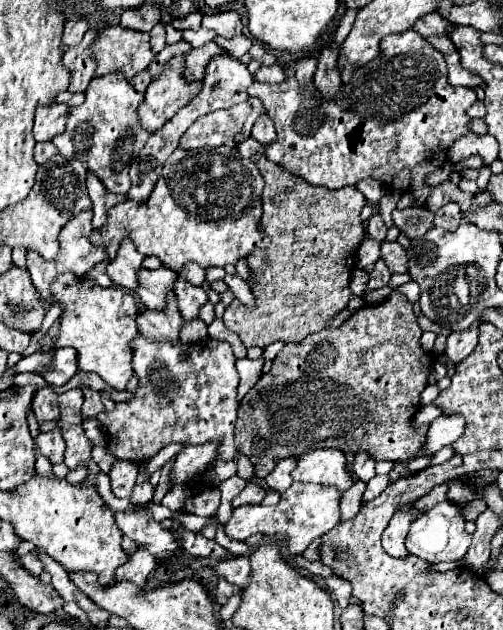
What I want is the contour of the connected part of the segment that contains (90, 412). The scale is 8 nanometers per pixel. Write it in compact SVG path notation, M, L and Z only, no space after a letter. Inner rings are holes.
M85 387L85 403L83 403L83 411L81 411L83 419L97 417L103 411L105 411L105 407L103 407L103 401L101 401L99 391L95 391L91 387Z

